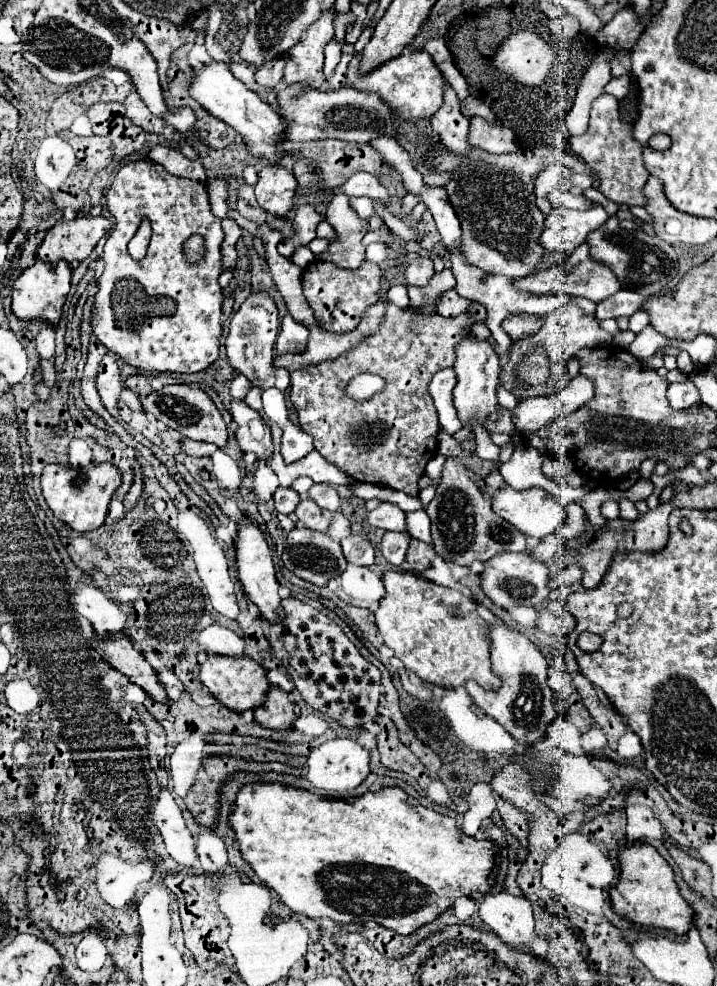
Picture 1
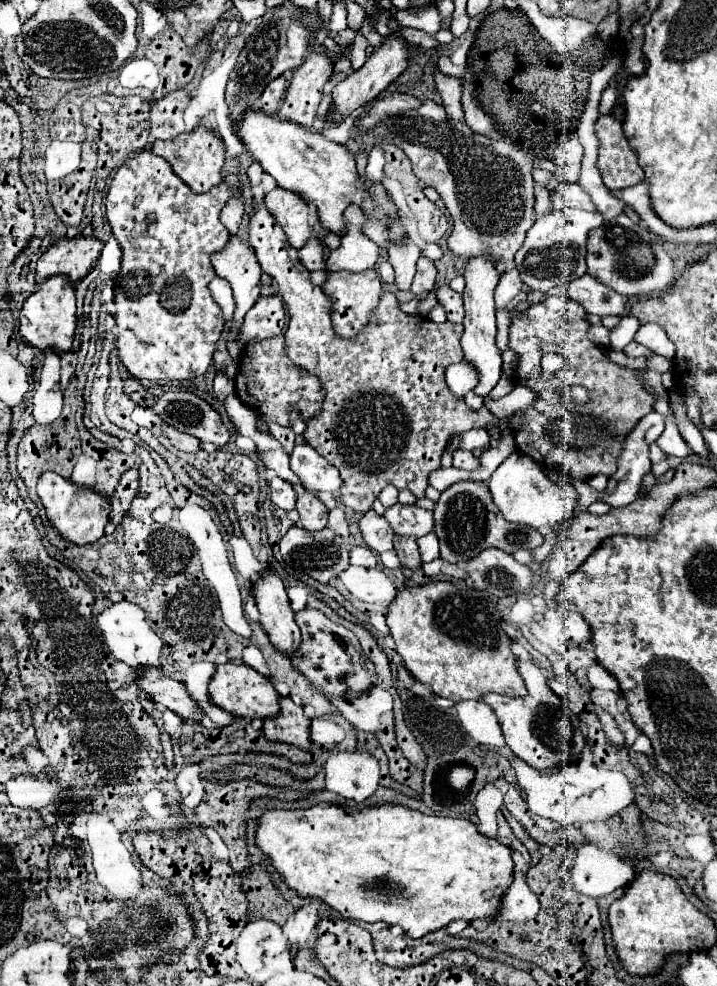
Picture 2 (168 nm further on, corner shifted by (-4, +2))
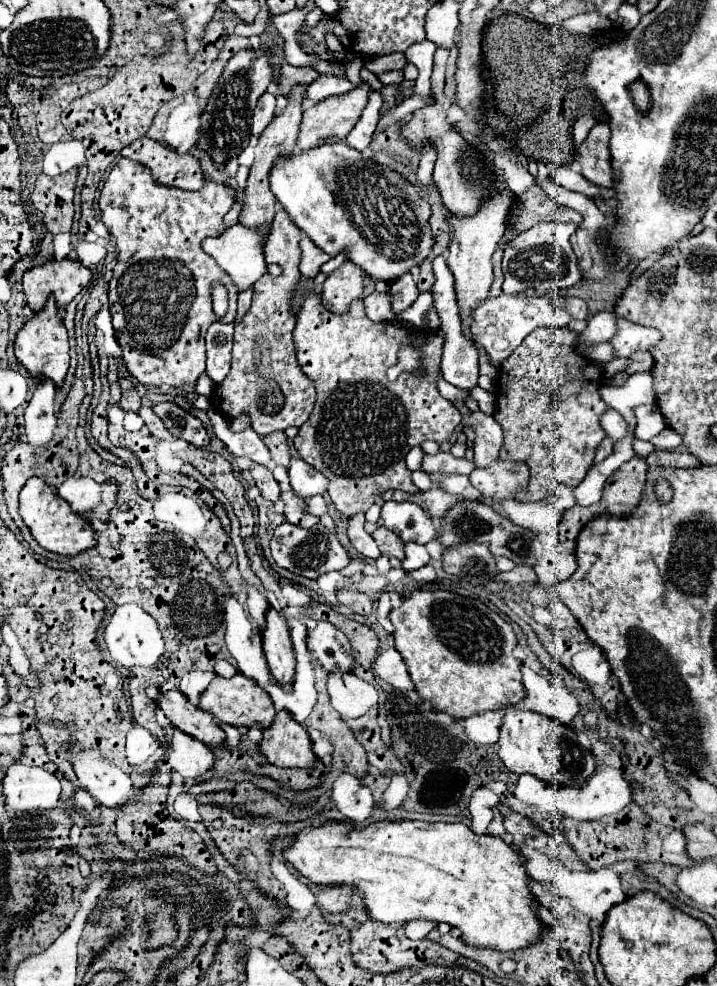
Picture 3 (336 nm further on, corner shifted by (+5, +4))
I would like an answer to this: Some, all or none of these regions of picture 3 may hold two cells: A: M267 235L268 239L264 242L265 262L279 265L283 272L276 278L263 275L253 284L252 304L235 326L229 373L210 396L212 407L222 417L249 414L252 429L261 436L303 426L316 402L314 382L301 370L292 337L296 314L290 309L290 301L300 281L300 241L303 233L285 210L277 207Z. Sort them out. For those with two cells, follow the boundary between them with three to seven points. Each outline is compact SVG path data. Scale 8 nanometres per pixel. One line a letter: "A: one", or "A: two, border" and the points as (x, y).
A: one

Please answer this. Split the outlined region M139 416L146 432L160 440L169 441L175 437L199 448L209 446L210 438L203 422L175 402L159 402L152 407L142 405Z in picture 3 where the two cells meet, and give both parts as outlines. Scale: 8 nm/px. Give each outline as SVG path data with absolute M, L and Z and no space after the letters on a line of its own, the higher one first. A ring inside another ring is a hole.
M159 402L152 406L152 410L161 418L173 437L185 440L199 448L209 446L210 438L203 422L175 402Z
M142 405L139 410L139 416L142 418L142 421L145 425L145 430L147 433L152 434L154 437L156 436L160 440L173 440L173 436L167 430L163 421L159 416L156 416L155 412L153 412L151 406Z

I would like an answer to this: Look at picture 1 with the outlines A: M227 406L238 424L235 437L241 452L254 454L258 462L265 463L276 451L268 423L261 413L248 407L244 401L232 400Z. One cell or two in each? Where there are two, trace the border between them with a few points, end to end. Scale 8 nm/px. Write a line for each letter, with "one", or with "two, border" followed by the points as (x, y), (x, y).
A: one

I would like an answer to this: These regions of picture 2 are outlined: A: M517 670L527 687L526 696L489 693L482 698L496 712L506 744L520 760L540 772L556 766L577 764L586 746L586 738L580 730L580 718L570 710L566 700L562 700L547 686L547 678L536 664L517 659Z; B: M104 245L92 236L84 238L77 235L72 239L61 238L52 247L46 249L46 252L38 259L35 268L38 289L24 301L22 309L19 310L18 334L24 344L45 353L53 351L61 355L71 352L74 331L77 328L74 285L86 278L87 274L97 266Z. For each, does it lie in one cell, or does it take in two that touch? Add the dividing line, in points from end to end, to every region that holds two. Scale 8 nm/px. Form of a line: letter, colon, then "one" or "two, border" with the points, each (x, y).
A: one
B: two, border (38, 285), (47, 278), (60, 274), (73, 286)

